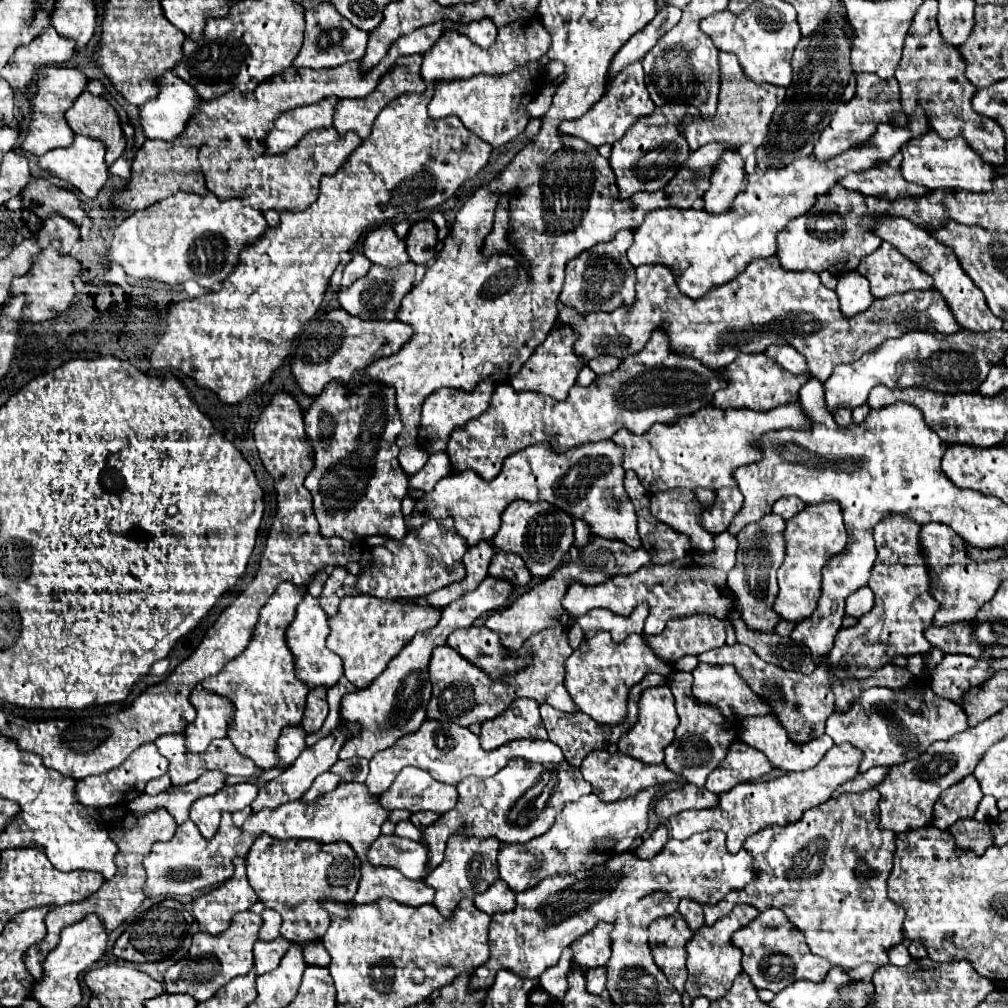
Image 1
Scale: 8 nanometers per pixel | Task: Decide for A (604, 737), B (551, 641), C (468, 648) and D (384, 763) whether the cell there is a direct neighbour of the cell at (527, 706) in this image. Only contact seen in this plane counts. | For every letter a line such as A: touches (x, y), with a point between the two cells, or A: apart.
A: touches (543, 722)
B: touches (509, 707)
C: apart
D: touches (508, 742)

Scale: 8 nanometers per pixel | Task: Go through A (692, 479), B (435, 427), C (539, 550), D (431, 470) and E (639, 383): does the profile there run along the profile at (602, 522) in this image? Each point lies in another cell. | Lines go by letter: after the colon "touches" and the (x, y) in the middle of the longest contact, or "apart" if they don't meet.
A: touches (622, 452)
B: apart
C: touches (531, 502)
D: touches (437, 482)
E: touches (524, 448)

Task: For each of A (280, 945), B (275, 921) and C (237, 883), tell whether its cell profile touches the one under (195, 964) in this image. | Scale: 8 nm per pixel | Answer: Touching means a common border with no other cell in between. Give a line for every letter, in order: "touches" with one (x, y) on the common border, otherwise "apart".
A: touches (252, 953)
B: touches (260, 926)
C: touches (226, 928)

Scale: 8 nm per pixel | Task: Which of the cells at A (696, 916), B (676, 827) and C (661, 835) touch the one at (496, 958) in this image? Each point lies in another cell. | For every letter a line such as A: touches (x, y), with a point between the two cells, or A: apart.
A: touches (692, 900)
B: touches (708, 830)
C: touches (652, 856)

